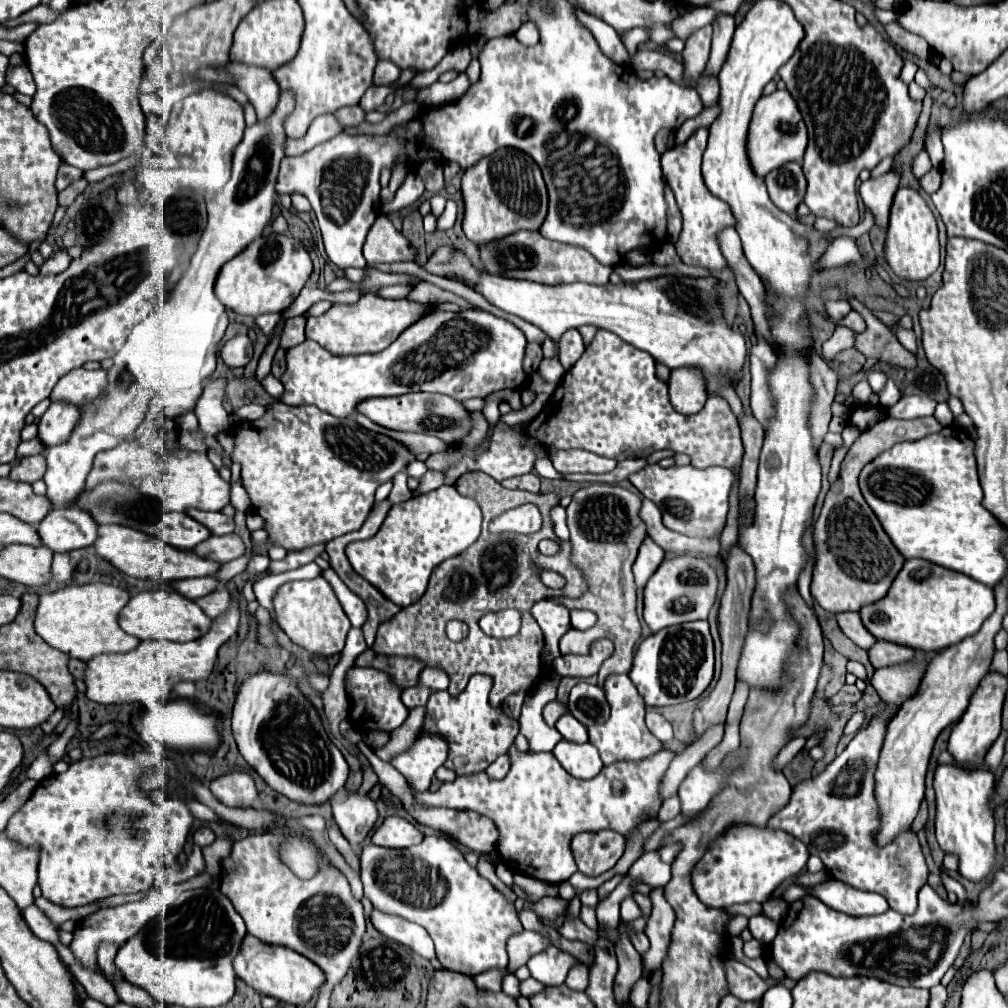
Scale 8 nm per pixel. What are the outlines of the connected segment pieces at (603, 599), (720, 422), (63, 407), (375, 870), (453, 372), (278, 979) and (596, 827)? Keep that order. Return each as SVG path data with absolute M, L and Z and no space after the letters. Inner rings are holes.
M591 484L587 488L577 490L571 498L571 504L567 506L567 526L571 530L571 564L579 568L579 572L583 574L583 578L587 582L587 592L583 594L581 602L583 602L583 608L597 614L597 622L589 630L583 631L583 635L574 635L574 629L571 629L570 634L561 637L559 648L563 655L582 655L589 651L594 639L607 638L607 640L611 640L615 650L603 662L603 666L599 670L599 680L605 680L605 676L609 676L609 674L627 674L629 672L631 660L633 660L633 648L643 632L637 610L635 610L635 580L633 580L633 572L631 572L631 566L639 552L639 546L647 538L647 526L639 518L639 510L641 510L641 498L637 494L633 494L621 486L605 486L605 484Z
M603 328L597 330L585 354L565 372L541 414L523 431L513 430L499 420L493 426L489 448L481 454L473 454L481 448L491 426L479 410L471 412L471 422L469 436L457 444L463 450L461 460L443 472L445 484L455 484L457 478L467 472L485 472L501 482L519 476L519 470L532 471L541 447L547 452L581 448L613 460L649 456L655 450L669 448L689 454L695 468L733 468L743 456L739 424L725 398L709 398L701 412L693 416L675 412L669 402L667 386L655 376L655 360Z
M51 402L49 410L41 416L39 422L39 438L45 446L61 444L71 436L71 428L75 428L75 420L79 420L79 408L71 402Z
M425 836L421 844L403 850L379 848L375 844L365 846L361 852L361 882L365 898L371 900L375 910L401 916L423 926L435 942L437 960L445 970L451 972L477 976L489 968L507 968L505 944L513 934L523 932L513 902L505 902L505 896L495 890L485 878L481 878L477 870L465 862L455 844L445 836Z
M433 310L431 314L415 322L411 328L407 328L389 348L385 348L379 354L333 356L329 350L321 348L313 340L305 340L299 346L289 348L285 356L287 368L281 376L281 384L285 386L285 392L281 394L279 400L289 406L315 404L323 412L329 412L337 418L347 418L355 412L355 406L359 402L375 396L401 396L407 392L437 392L437 394L447 394L459 402L475 396L485 398L497 390L527 386L527 374L521 368L523 354L525 354L525 334L503 318L497 318L483 310L461 310L457 314Z
M247 934L243 938L239 954L233 958L231 964L235 968L235 976L241 978L247 986L251 986L261 996L271 996L279 1002L287 1002L287 1004L295 1004L295 1006L309 1002L313 998L313 994L325 982L321 968L317 964L313 964L309 958L297 954L291 948L261 942L259 938L253 938L251 934Z
M511 746L509 754L513 764L503 780L493 780L487 772L475 772L441 784L437 792L413 792L413 796L423 800L423 804L471 810L487 816L499 832L499 858L513 870L547 884L561 884L577 872L571 856L571 838L575 834L613 830L627 836L643 820L657 818L663 802L661 782L675 758L675 752L659 750L637 762L613 762L603 766L595 778L579 780L565 772L551 752L529 754Z

